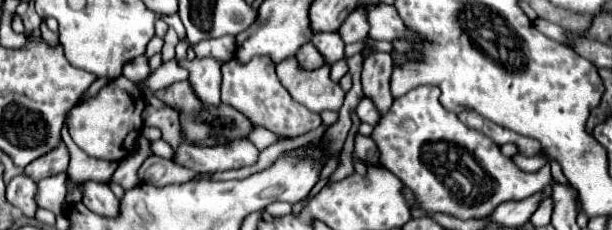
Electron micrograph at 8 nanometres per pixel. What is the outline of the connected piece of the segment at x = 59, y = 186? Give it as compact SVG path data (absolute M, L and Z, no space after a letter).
M59 173L42 179L37 183L39 194L37 194L37 202L39 208L49 208L53 212L61 212L61 204L63 204L67 196L66 190L67 173Z

